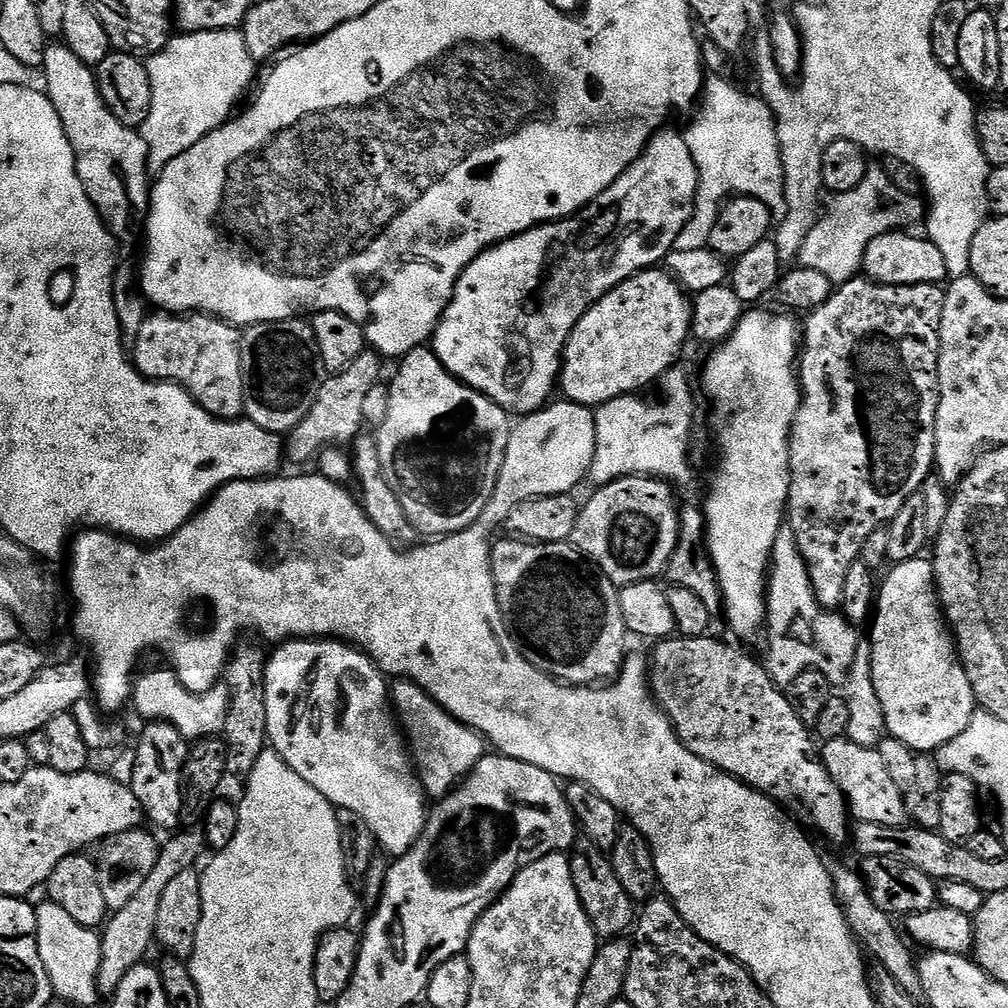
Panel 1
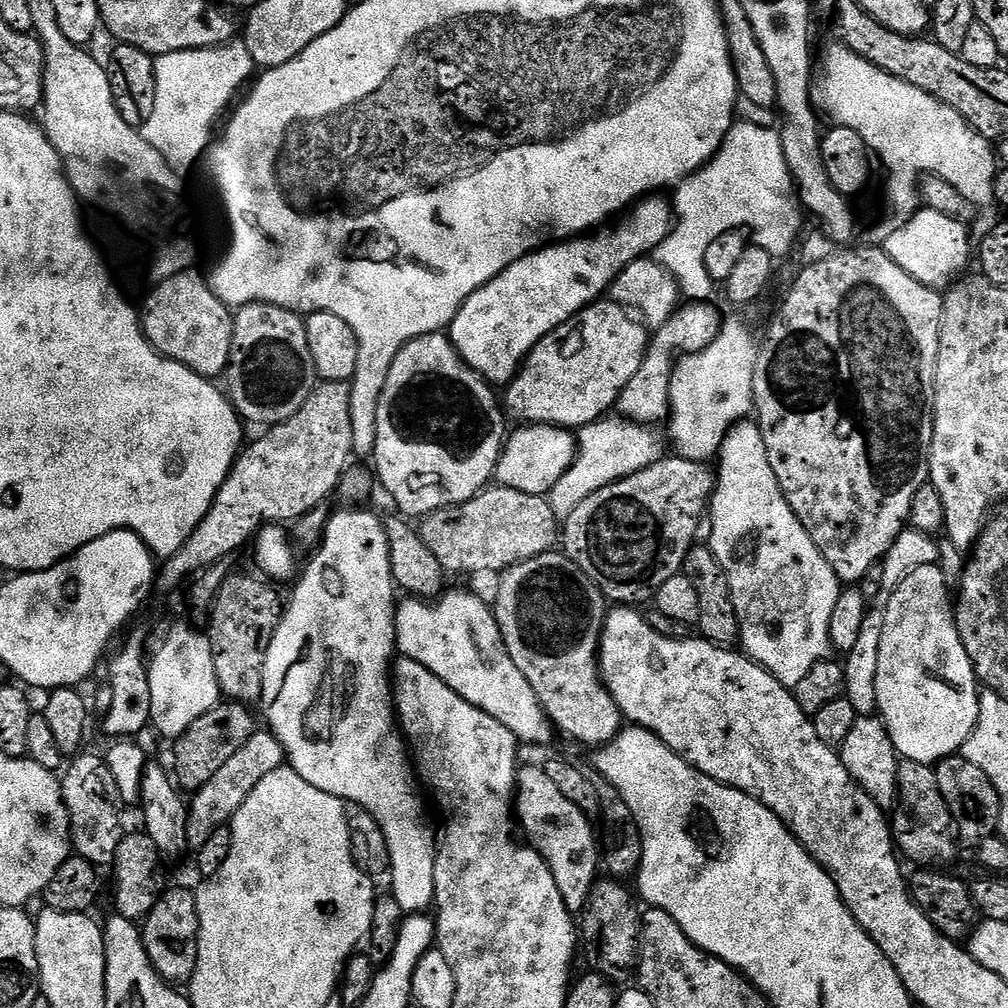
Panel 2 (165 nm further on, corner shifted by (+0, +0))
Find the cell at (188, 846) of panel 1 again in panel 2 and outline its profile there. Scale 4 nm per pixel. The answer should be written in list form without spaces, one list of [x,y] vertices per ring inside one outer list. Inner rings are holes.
[[[267,730],[256,731],[250,738],[250,742],[246,742],[242,750],[237,750],[218,769],[218,774],[214,774],[214,778],[210,778],[210,782],[206,782],[206,786],[202,786],[191,797],[186,826],[187,847],[195,850],[206,846],[210,834],[214,834],[214,830],[225,827],[232,821],[234,814],[238,814],[242,802],[250,798],[250,790],[254,790],[254,786],[258,786],[258,782],[262,782],[266,774],[285,767],[285,764],[284,747],[282,742],[278,742],[275,734]]]

